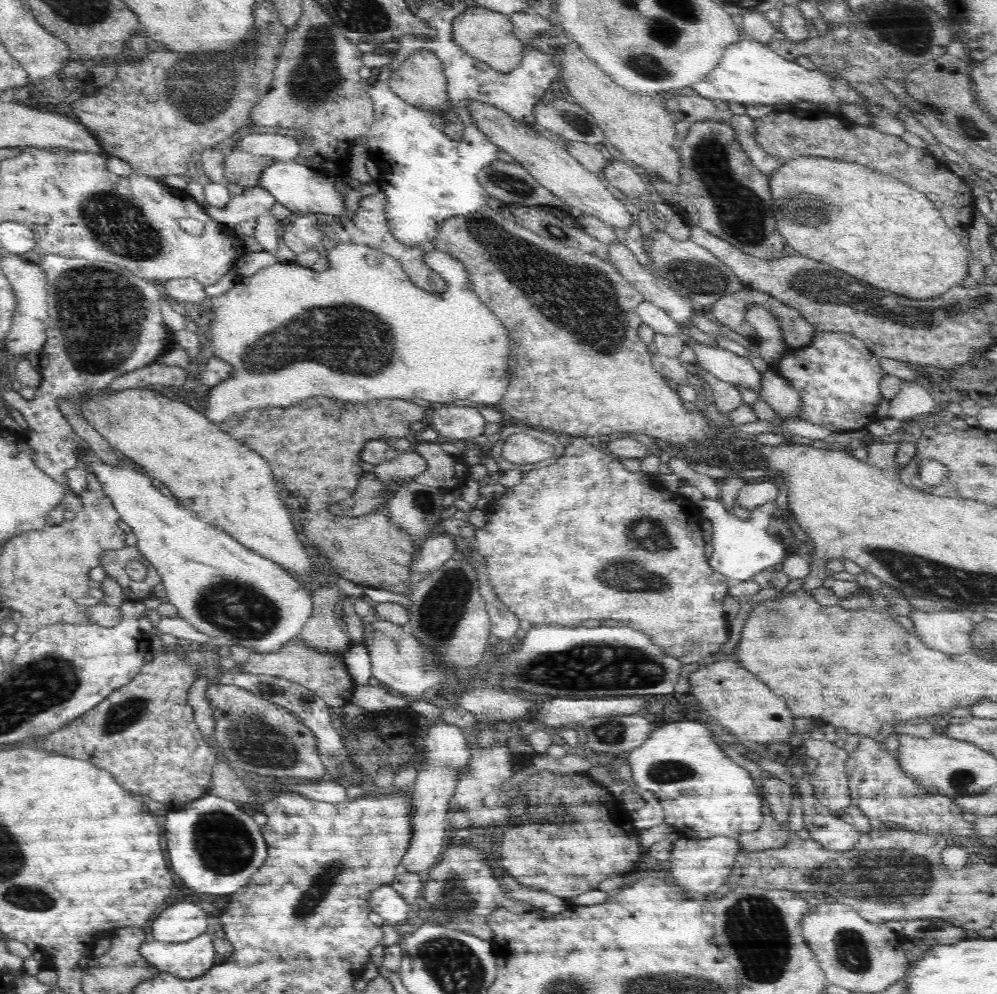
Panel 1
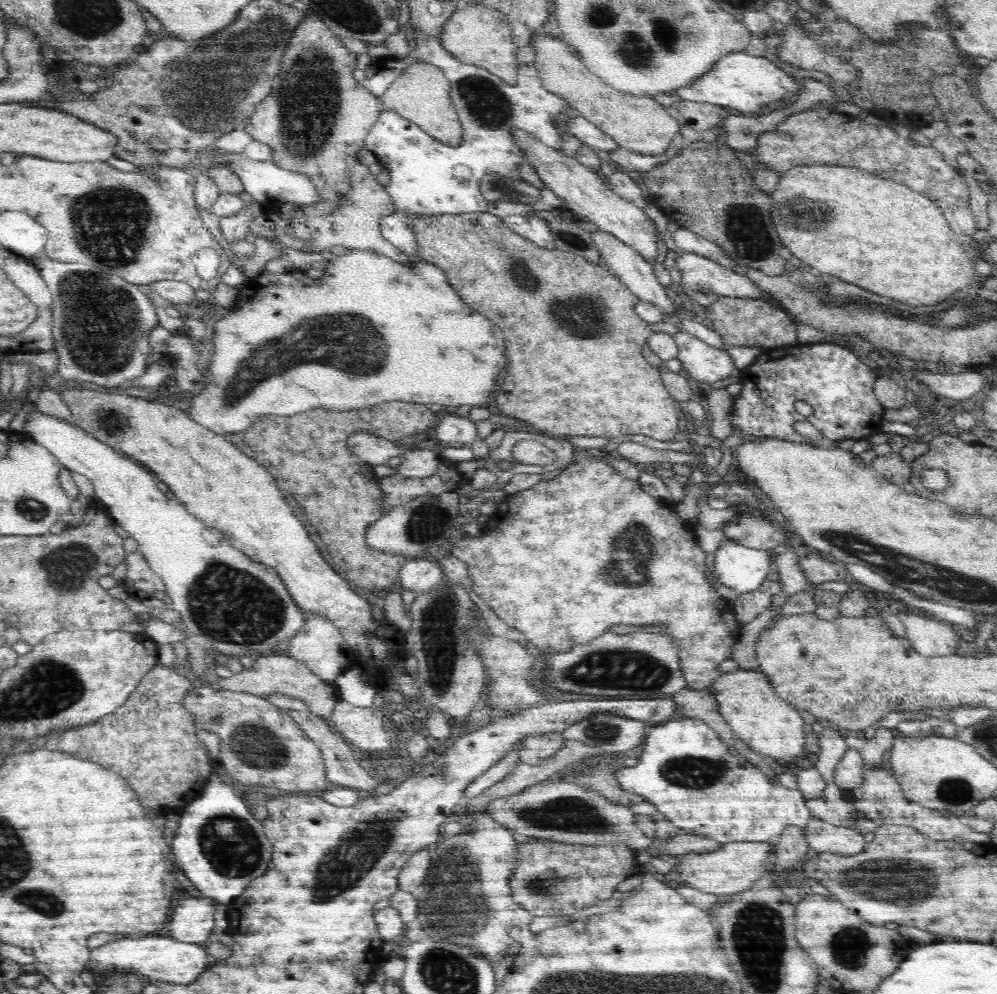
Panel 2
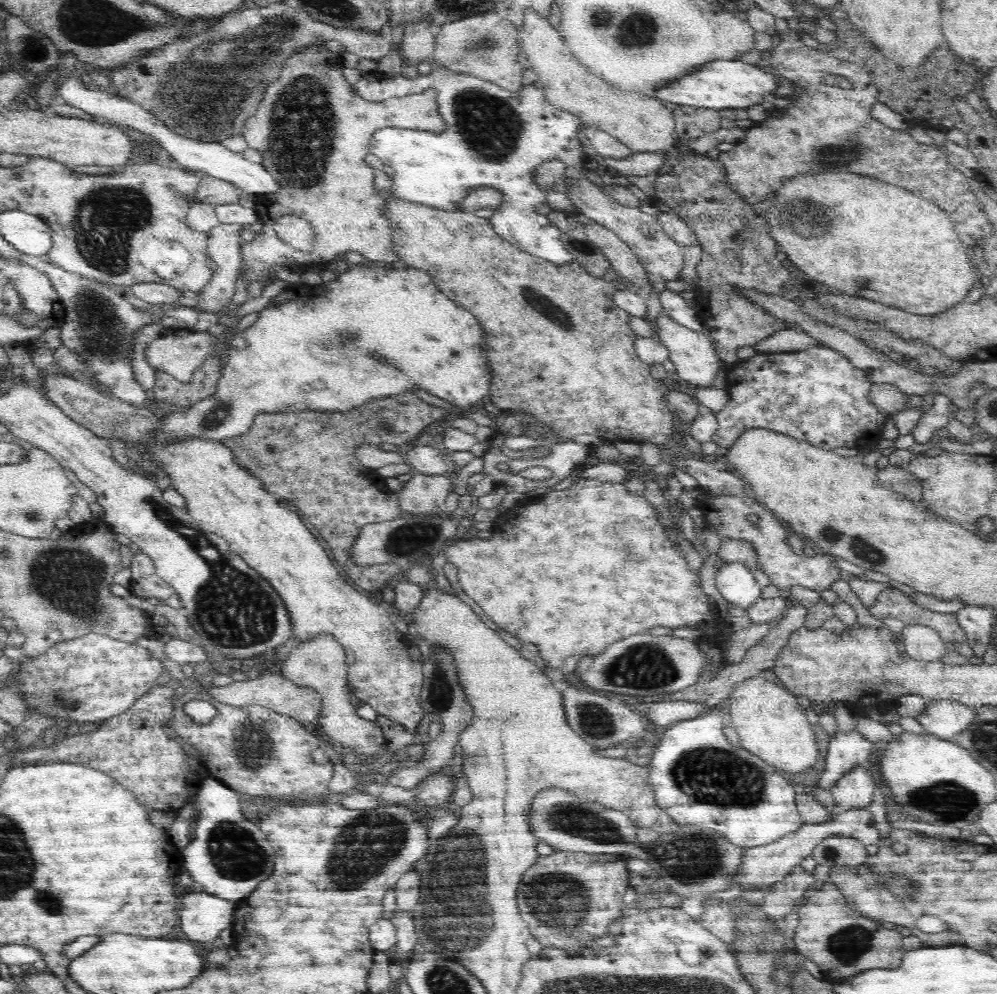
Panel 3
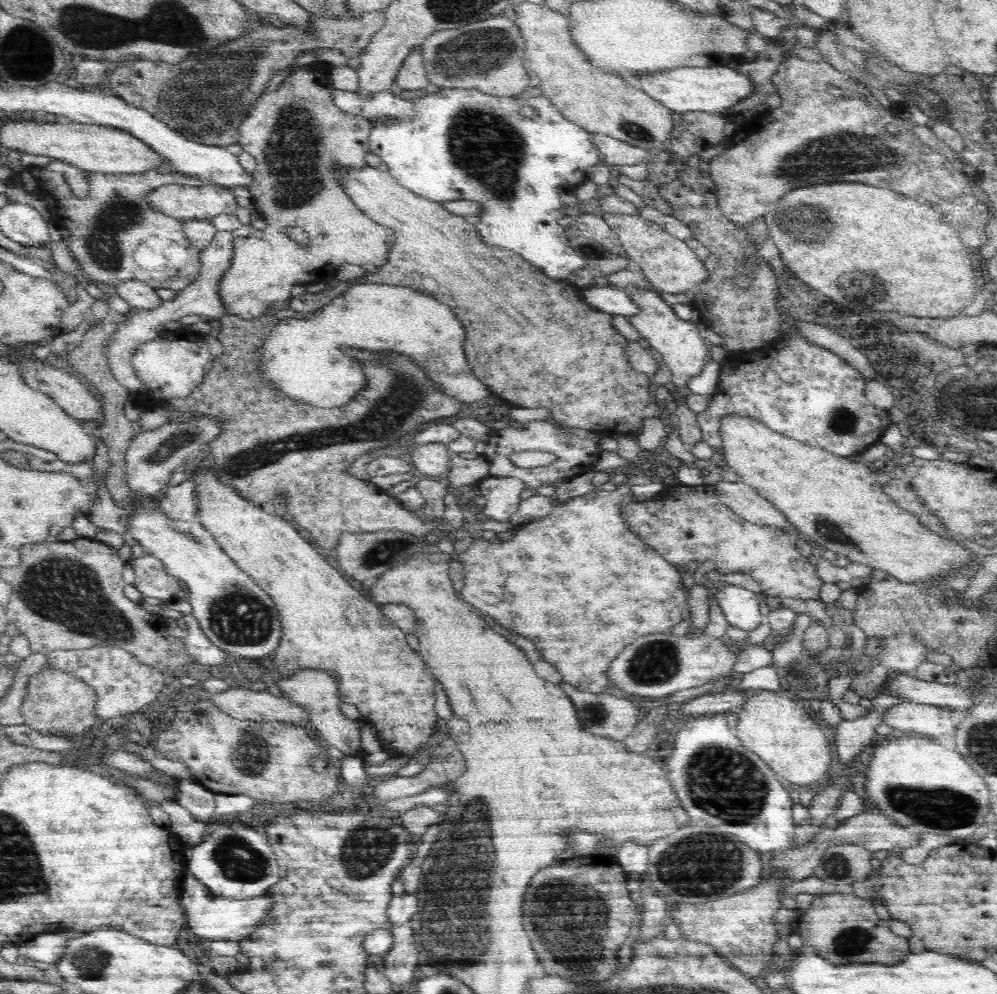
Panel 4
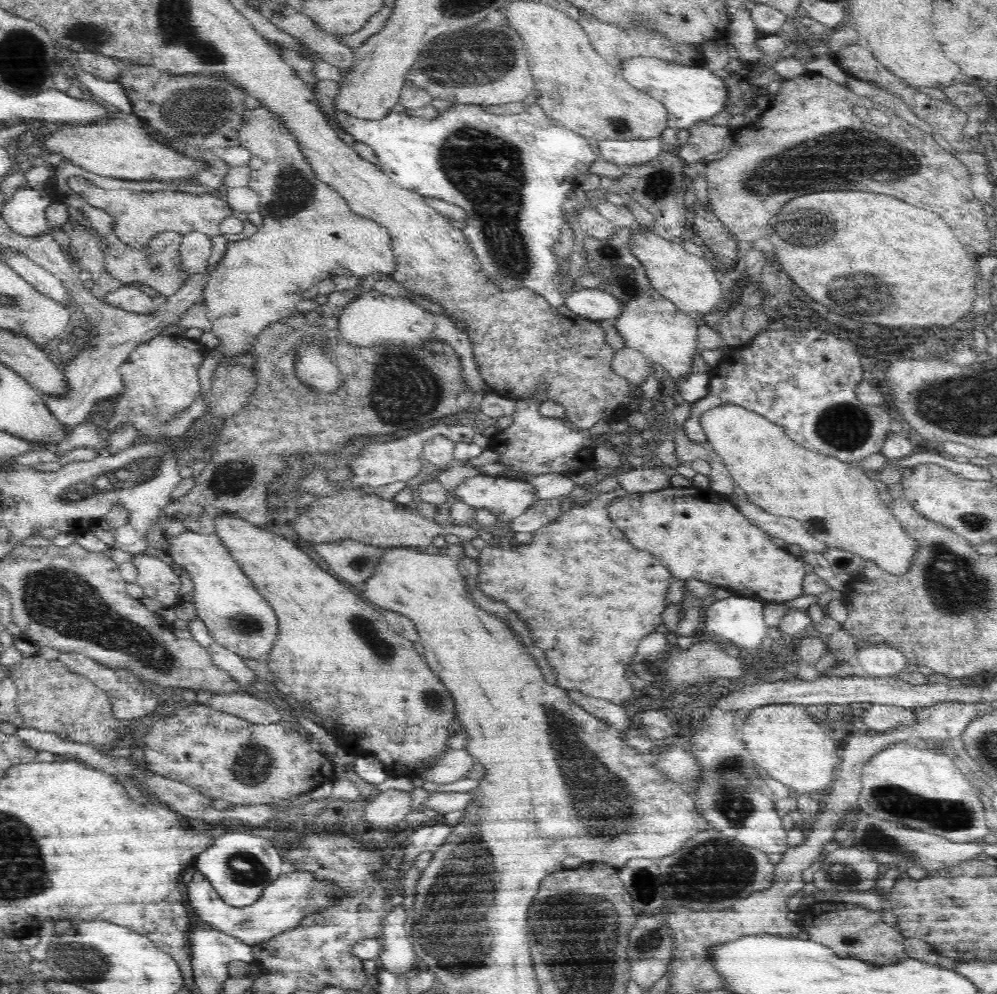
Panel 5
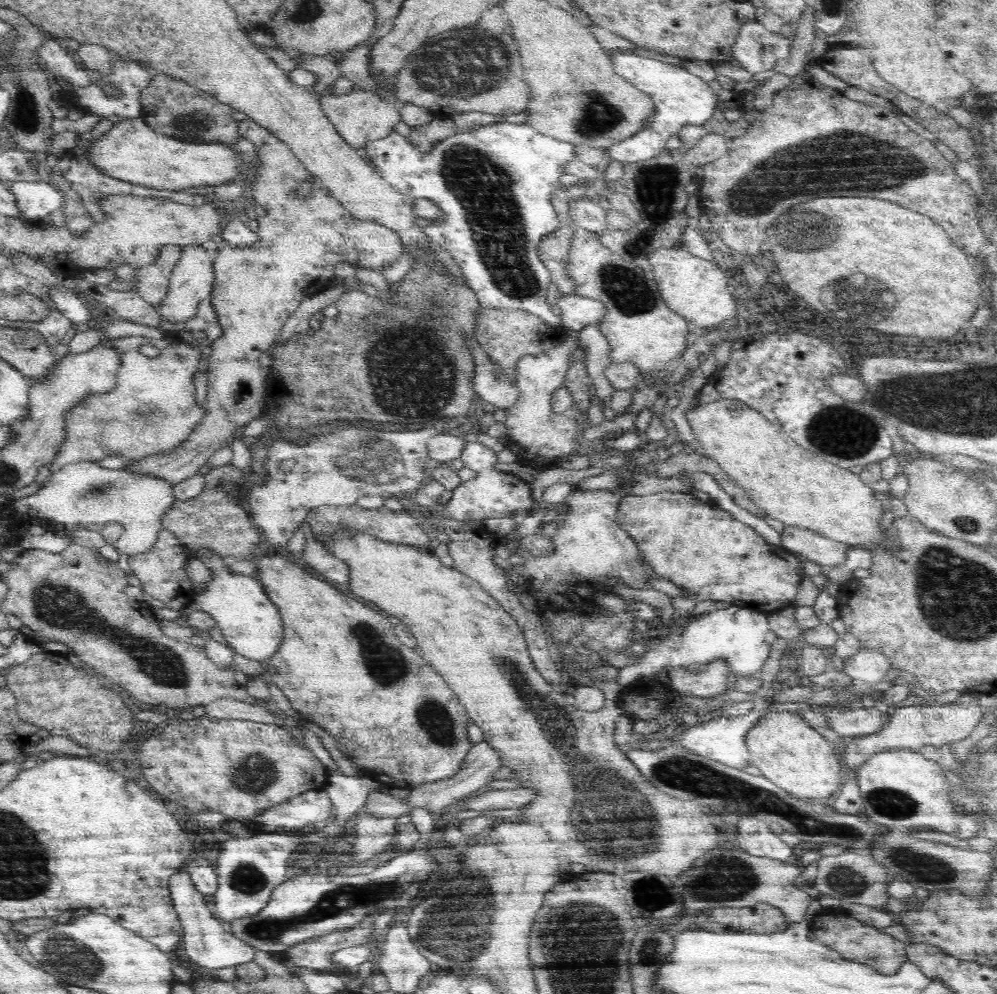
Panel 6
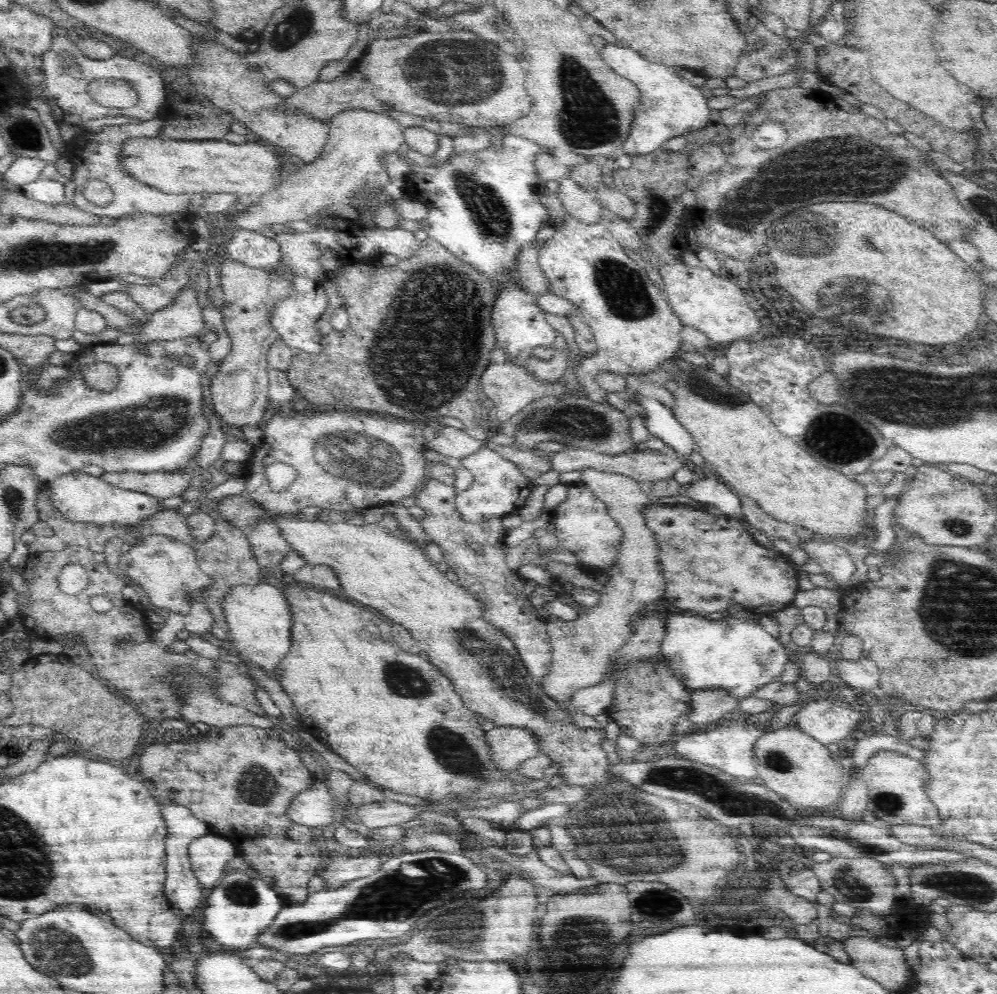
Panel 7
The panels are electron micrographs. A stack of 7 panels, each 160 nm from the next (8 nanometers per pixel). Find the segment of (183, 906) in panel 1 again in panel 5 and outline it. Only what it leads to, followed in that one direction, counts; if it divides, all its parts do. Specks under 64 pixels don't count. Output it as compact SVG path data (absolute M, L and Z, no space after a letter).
M196 866L190 874L190 882L186 884L188 886L185 888L186 904L200 921L250 946L266 942L284 931L294 930L296 926L300 926L304 918L318 914L322 908L334 906L340 898L344 898L344 890L340 890L338 886L332 886L332 882L316 880L314 874L308 874L308 872L292 872L292 874L283 875L264 889L256 902L245 907L228 906L210 882L196 870Z

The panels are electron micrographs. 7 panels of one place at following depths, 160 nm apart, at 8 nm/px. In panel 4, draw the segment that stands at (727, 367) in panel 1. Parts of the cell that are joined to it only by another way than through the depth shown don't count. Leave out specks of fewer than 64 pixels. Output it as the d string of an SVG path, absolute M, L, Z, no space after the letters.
M629 288L628 293L632 302L640 308L638 314L628 317L628 322L638 331L640 338L648 342L655 354L660 356L661 364L672 373L669 384L672 391L687 386L687 380L698 376L711 359L710 346L700 336L697 324L678 318L672 305L666 303L656 291Z

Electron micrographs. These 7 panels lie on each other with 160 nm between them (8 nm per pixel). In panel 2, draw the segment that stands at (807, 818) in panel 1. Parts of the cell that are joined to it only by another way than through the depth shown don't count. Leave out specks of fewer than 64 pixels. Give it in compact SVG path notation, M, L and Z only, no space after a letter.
M812 818L804 830L805 840L814 852L830 852L852 856L864 850L863 834L844 826L835 826Z

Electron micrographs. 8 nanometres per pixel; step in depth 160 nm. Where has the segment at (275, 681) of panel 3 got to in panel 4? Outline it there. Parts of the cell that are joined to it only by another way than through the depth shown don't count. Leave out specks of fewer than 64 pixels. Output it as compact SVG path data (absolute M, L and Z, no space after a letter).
M230 688L211 696L210 702L232 718L266 722L300 722L309 720L308 713L289 697L276 697L267 690Z

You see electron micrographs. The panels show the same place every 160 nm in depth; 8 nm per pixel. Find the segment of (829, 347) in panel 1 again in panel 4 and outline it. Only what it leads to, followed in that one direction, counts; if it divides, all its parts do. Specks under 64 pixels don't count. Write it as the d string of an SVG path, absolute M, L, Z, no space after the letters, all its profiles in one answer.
M782 334L780 338L766 343L764 347L755 348L750 351L733 352L730 356L726 356L726 358L721 362L721 366L720 379L718 379L718 388L716 388L716 392L714 392L714 398L712 402L708 404L708 408L706 408L706 410L704 410L702 413L698 413L696 417L698 426L701 430L702 438L710 447L720 448L722 446L723 439L719 435L719 424L722 417L727 417L732 413L742 417L748 417L762 421L772 430L775 430L777 433L783 434L788 438L793 438L794 440L798 440L804 444L812 446L816 445L820 448L823 448L824 450L827 450L828 452L831 452L832 454L849 458L856 458L868 447L877 444L881 440L884 431L893 424L889 413L886 410L873 406L868 401L868 399L866 399L866 396L864 395L866 378L864 378L858 370L855 370L839 355L832 353L830 350L827 350L822 346L817 346L812 342L808 342L806 338L798 336L798 334L788 334L788 336Z

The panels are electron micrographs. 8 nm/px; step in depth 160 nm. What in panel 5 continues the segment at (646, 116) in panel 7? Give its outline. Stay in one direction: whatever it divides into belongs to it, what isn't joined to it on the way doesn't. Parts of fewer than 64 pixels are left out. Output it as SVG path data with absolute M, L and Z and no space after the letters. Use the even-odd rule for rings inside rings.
M630 58L621 64L621 75L638 90L646 90L669 112L666 126L668 128L688 129L698 121L718 114L728 98L726 85L721 78L714 76L713 71L703 66L678 66L670 62L662 62L656 58ZM662 136L652 139L602 140L598 143L600 158L617 165L637 165L656 158L662 150Z

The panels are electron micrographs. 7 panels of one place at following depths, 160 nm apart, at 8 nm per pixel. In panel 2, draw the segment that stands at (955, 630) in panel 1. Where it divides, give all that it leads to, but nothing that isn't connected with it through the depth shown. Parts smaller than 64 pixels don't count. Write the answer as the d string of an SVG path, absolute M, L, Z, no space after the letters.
M896 610L906 629L906 637L913 649L924 656L955 654L960 639L952 629L953 623L924 619L914 613Z

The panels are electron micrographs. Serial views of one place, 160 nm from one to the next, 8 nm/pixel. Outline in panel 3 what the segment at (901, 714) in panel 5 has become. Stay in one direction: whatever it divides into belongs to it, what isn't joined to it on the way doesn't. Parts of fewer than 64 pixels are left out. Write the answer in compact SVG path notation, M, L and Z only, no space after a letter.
M939 700L928 703L915 719L928 734L948 740L952 734L966 730L976 715L976 708L956 701Z

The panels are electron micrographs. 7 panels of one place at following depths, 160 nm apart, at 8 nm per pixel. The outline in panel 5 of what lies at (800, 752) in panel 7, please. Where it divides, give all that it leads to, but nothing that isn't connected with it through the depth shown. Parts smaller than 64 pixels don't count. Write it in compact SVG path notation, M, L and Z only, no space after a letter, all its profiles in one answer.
M766 704L750 710L750 714L738 722L738 736L750 751L761 770L788 786L792 793L816 793L826 789L835 780L840 746L826 735L819 721L801 704Z

